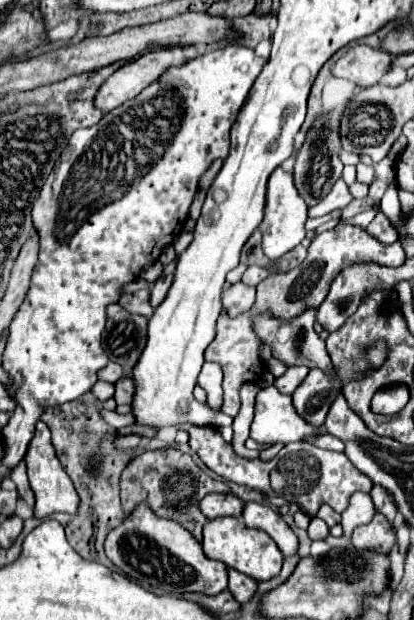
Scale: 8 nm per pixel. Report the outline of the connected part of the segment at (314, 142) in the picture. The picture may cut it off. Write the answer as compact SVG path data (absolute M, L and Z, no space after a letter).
M347 104L337 106L333 112L329 114L317 114L311 130L305 136L305 144L299 148L297 158L295 158L295 188L299 192L299 196L307 202L307 206L315 206L317 202L321 202L333 188L333 184L341 178L341 170L343 170L343 162L339 160L339 150L341 150L341 116L343 110L347 108Z

